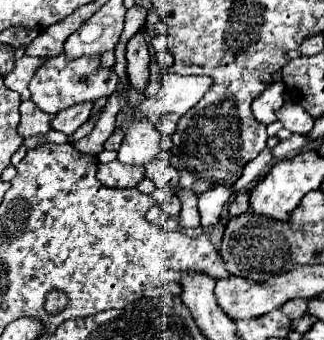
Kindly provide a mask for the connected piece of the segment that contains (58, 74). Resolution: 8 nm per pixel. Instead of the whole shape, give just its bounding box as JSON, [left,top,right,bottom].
[29,55,119,113]

